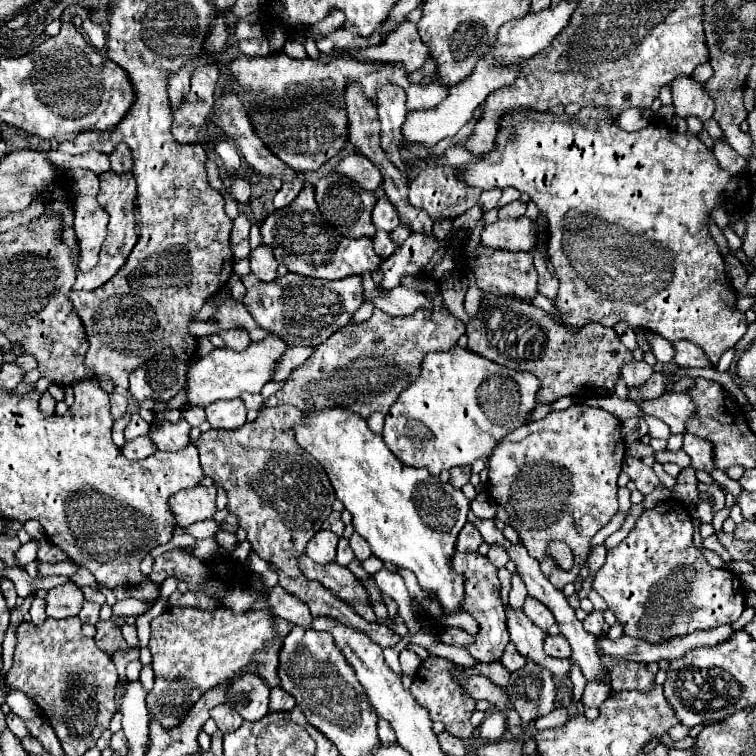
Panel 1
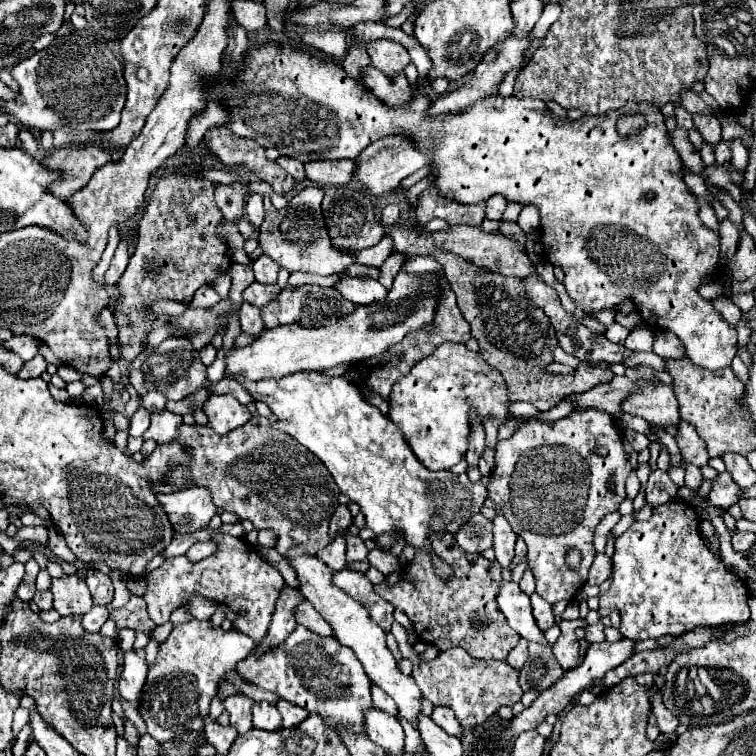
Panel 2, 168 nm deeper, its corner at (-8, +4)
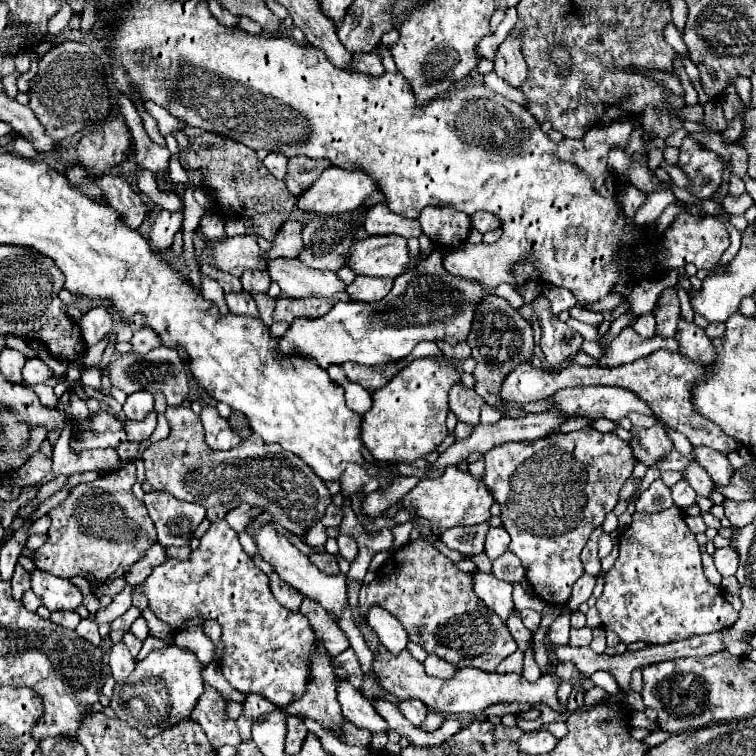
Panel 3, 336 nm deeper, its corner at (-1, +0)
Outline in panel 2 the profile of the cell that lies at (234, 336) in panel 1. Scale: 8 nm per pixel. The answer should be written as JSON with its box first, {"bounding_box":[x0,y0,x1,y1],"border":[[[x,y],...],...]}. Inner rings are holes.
{"bounding_box":[240,301,264,335],"border":[[[246,301],[240,307],[240,323],[242,323],[242,331],[248,335],[258,335],[264,329],[260,309],[256,305],[246,303]]]}

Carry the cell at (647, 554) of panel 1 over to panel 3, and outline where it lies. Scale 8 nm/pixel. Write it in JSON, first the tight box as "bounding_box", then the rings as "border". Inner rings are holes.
{"bounding_box":[595,507,739,645],"border":[[[669,507],[661,513],[633,513],[633,523],[619,537],[619,557],[605,575],[605,589],[595,607],[599,609],[601,625],[615,631],[627,645],[635,641],[659,645],[687,639],[699,633],[723,631],[739,617],[733,605],[723,597],[723,591],[709,583],[703,575],[695,535],[689,531],[685,515],[679,507]]]}

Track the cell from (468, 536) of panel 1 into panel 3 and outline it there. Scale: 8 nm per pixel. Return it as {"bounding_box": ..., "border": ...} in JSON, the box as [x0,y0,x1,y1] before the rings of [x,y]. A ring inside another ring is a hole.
{"bounding_box":[441,523,489,557],"border":[[[479,523],[479,525],[467,525],[467,527],[451,527],[443,531],[441,541],[449,547],[459,551],[465,557],[475,557],[483,553],[483,543],[485,543],[485,533],[489,525]]]}

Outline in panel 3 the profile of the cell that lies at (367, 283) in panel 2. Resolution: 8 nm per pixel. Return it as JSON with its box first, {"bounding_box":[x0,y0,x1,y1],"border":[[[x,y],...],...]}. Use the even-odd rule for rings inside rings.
{"bounding_box":[269,259,347,299],"border":[[[273,259],[269,261],[271,279],[279,283],[281,293],[287,297],[321,297],[331,299],[339,291],[347,291],[347,285],[333,271],[313,271],[299,259]]]}

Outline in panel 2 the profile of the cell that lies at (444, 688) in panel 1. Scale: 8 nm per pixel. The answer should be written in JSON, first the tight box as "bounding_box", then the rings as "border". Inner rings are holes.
{"bounding_box":[392,623,522,729],"border":[[[394,623],[392,635],[398,643],[402,658],[413,663],[412,677],[420,687],[422,697],[432,701],[434,705],[450,707],[464,729],[482,725],[500,707],[512,707],[522,697],[522,689],[518,685],[518,671],[512,669],[506,661],[480,661],[470,657],[464,649],[456,647],[452,651],[440,653],[434,661],[420,663],[419,654],[409,644],[407,630],[400,623]]]}

